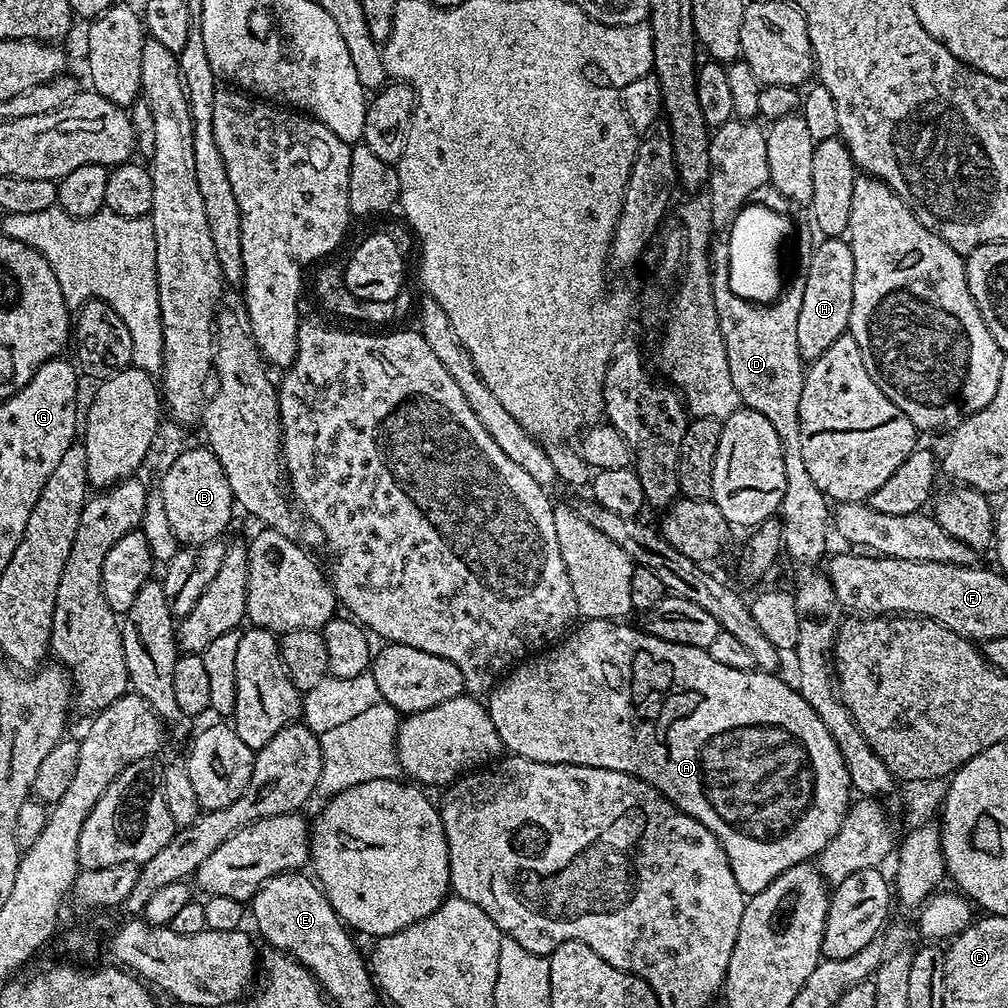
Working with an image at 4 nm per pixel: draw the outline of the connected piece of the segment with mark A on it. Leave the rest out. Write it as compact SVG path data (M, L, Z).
M585 619L583 623L584 628L575 629L576 636L565 635L559 643L549 647L546 652L548 657L544 657L544 654L533 654L519 661L514 670L509 671L495 689L487 693L486 707L490 722L494 722L498 738L511 755L530 758L534 762L594 766L618 770L627 776L639 776L641 780L657 788L690 818L702 822L702 826L706 826L706 830L710 830L710 834L718 838L718 842L726 850L730 870L734 870L734 879L738 881L745 897L766 890L766 886L770 886L770 882L774 882L778 874L790 870L790 866L798 866L801 862L816 858L824 846L835 838L840 821L847 814L854 796L852 779L843 764L844 758L838 742L827 732L826 722L822 722L815 710L800 699L799 691L793 685L791 688L786 681L779 680L779 675L771 672L753 674L749 670L734 670L722 666L722 662L714 662L706 650L698 650L685 644L673 644L669 640L650 636L646 630L640 629L640 636L639 630L629 628L624 624L626 622Z

